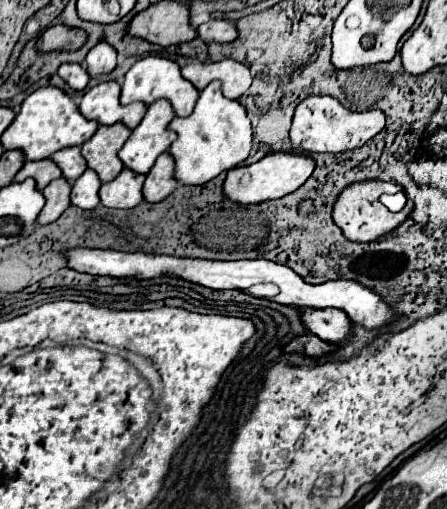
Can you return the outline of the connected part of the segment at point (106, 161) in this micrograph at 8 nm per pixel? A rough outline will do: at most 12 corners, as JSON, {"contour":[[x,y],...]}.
{"contour":[[123,122],[99,126],[81,146],[101,182],[123,170],[117,156],[129,134]]}

